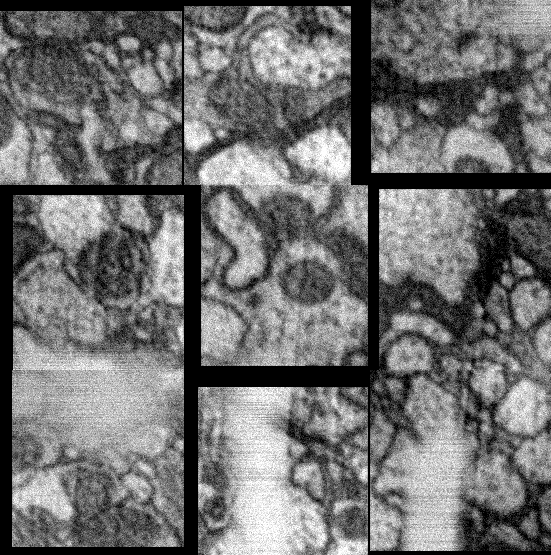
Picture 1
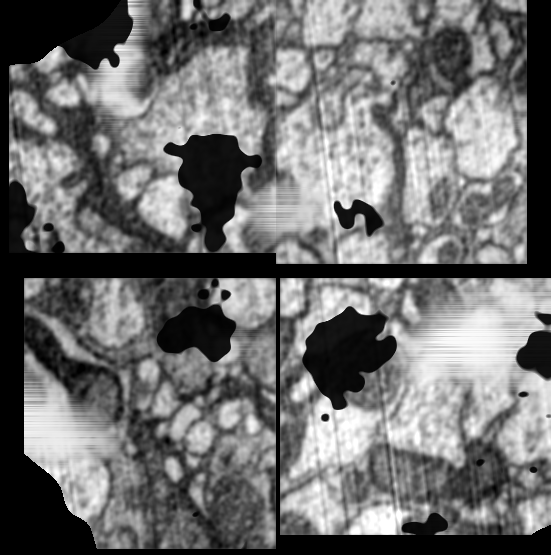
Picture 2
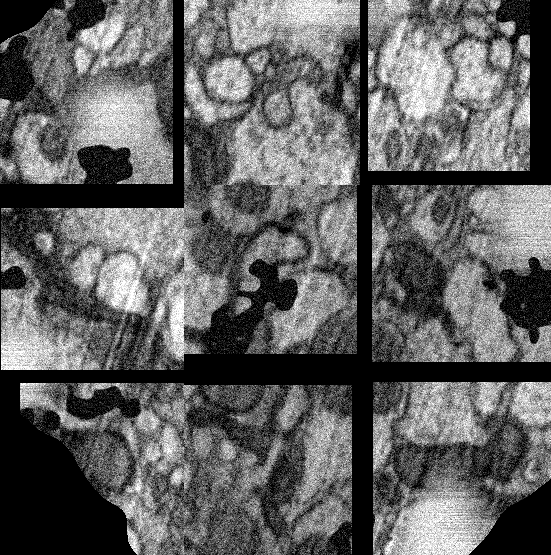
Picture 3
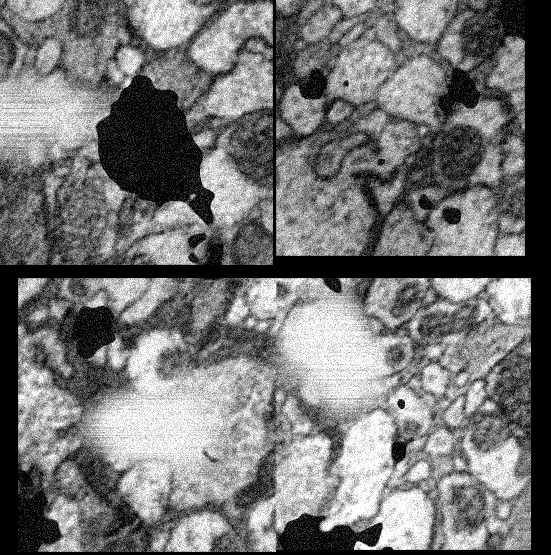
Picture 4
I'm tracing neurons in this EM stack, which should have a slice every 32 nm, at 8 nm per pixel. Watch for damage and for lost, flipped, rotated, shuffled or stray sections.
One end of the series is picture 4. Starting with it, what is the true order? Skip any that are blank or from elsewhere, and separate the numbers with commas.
4, 2, 3, 1

